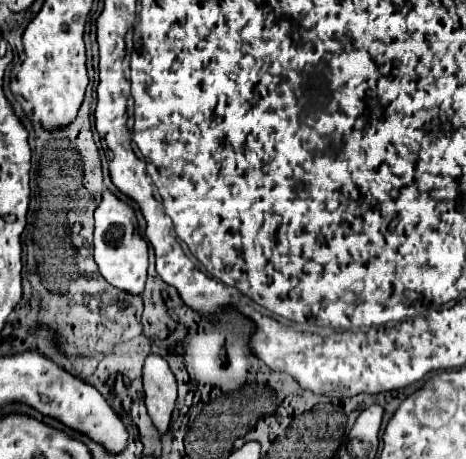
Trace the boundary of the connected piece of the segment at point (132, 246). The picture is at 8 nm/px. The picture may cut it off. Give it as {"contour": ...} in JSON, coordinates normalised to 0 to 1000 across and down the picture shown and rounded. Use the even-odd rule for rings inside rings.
{"contour":[[[234,412],[221,416],[217,442],[204,455],[204,573],[212,577],[212,595],[251,630],[264,630],[273,638],[307,638],[311,608],[315,608],[315,556],[320,556],[320,529],[303,512],[298,495],[290,490],[290,460],[268,438],[260,438],[251,425],[242,425]]]}

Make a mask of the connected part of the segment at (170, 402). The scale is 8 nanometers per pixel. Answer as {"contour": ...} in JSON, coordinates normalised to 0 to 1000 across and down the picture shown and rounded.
{"contour":[[[320,769],[307,795],[307,847],[311,882],[333,930],[354,943],[367,917],[367,895],[380,869],[380,830],[367,813],[354,778]]]}

